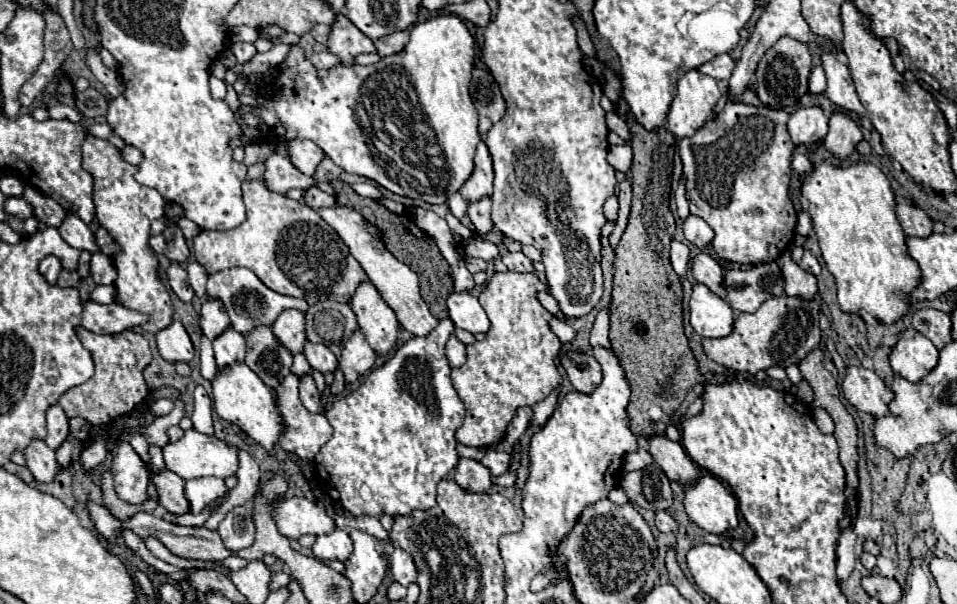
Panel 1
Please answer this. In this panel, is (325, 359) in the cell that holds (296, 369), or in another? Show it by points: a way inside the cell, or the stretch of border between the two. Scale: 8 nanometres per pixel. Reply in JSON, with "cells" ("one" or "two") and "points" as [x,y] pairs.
{"cells":"two","points":[[302,352],[303,354],[305,354],[305,358],[307,358],[307,362],[309,362],[312,369]]}

